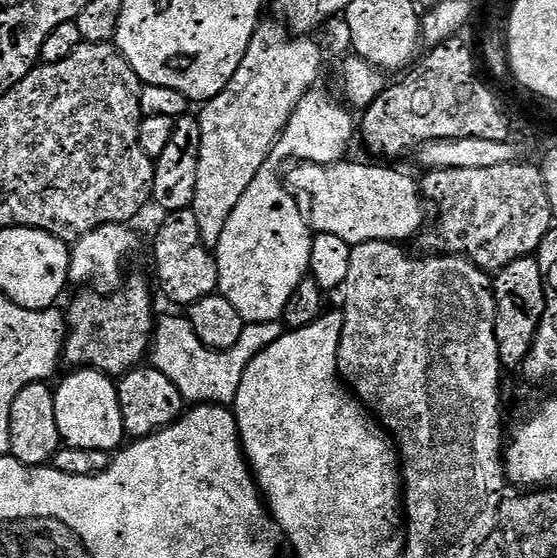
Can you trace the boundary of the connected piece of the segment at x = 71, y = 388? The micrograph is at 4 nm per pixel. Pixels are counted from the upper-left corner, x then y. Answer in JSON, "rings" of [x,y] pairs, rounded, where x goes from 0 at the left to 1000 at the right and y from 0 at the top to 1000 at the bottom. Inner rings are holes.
{"rings":[[[145,659],[126,670],[97,697],[108,790],[124,803],[205,812],[224,789],[208,683],[171,659]]]}

